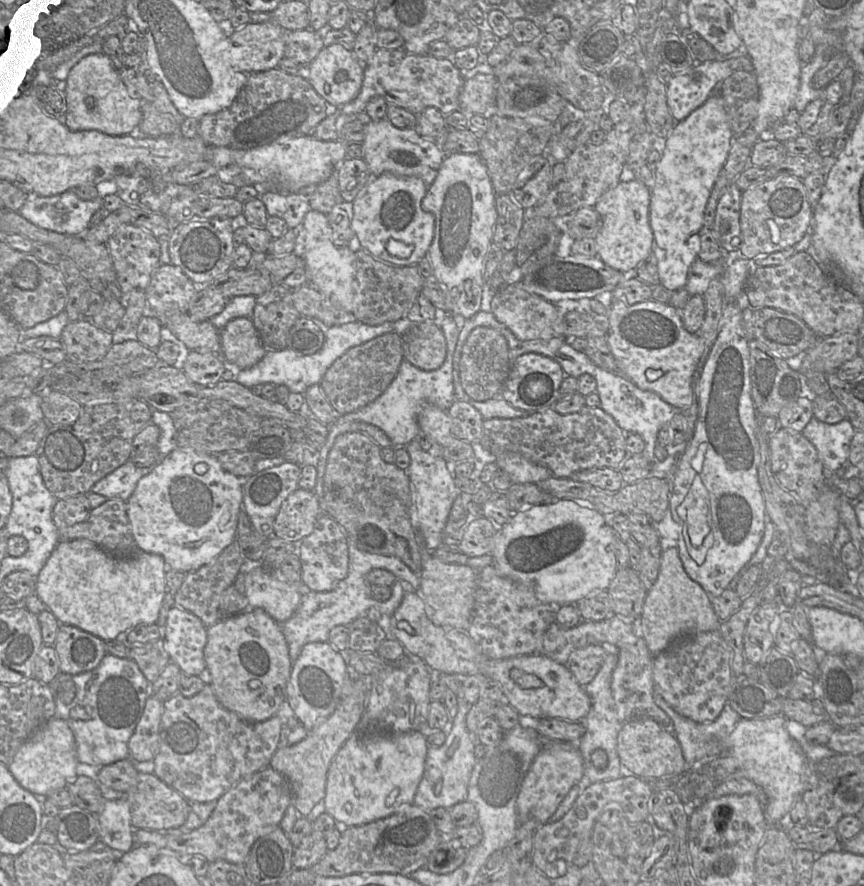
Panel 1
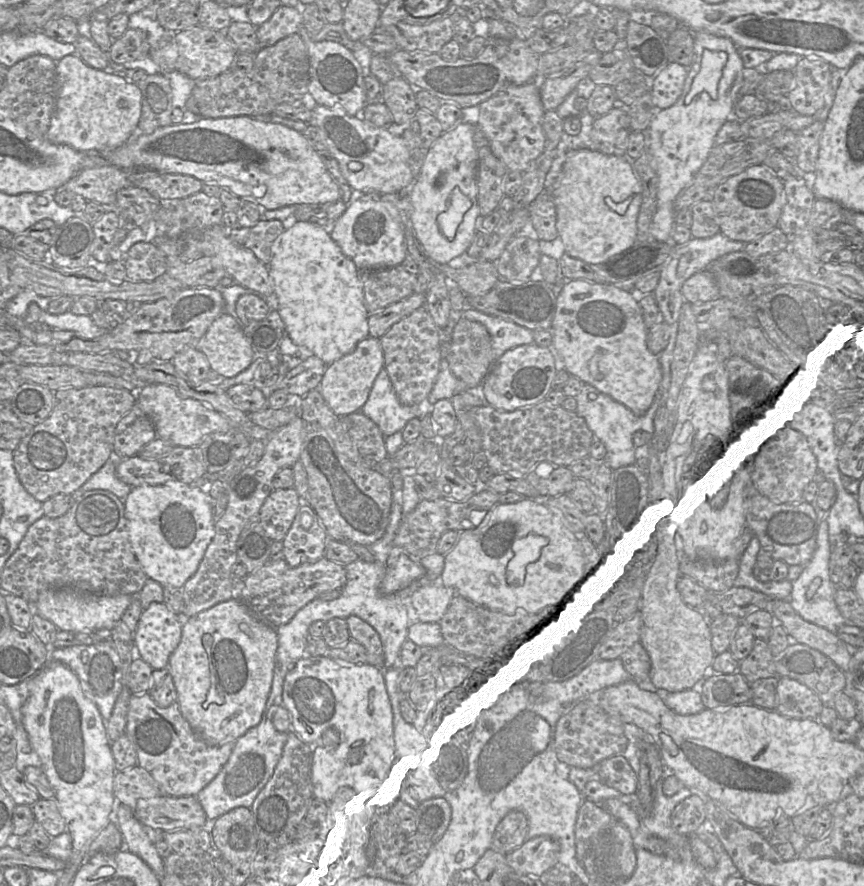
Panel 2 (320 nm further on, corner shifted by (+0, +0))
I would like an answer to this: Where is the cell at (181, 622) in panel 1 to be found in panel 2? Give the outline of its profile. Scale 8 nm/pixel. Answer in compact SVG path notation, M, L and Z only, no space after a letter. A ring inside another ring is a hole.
M152 602L143 610L138 626L133 634L136 657L148 663L153 670L167 668L169 658L180 643L183 618L174 613L165 603Z

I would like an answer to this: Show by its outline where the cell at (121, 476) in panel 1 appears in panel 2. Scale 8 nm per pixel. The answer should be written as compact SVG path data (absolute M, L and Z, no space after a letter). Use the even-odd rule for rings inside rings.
M113 453L110 459L78 490L84 492L97 489L107 490L120 499L125 500L132 487L121 481L116 474L116 467L119 460L121 460L121 458L118 458Z

